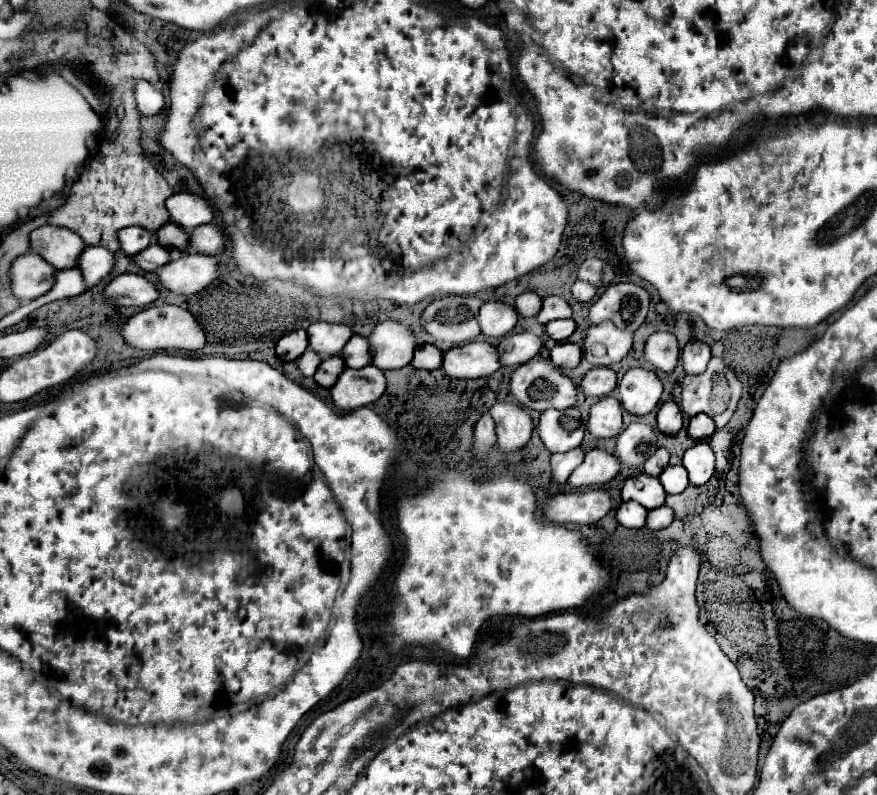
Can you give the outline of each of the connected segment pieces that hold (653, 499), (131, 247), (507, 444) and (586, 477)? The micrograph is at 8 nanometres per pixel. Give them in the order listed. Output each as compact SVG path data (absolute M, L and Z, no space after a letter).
M640 474L636 478L628 478L622 488L622 502L636 500L646 510L658 508L666 500L666 492L658 478L650 478L648 474Z
M128 226L118 232L118 240L120 240L120 250L124 254L132 256L132 254L138 254L140 250L150 246L152 234L140 226Z
M498 402L490 408L490 416L496 422L500 452L522 450L528 444L534 424L532 424L532 418L520 406Z
M590 450L586 452L584 462L570 474L568 484L572 488L586 488L596 484L610 482L620 470L620 462L616 462L616 456L608 454L606 450Z

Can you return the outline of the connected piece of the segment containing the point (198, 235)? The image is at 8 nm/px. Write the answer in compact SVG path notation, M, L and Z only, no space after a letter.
M202 224L190 232L188 248L194 248L200 254L216 256L224 250L224 246L226 246L226 238L224 238L222 230L214 224Z

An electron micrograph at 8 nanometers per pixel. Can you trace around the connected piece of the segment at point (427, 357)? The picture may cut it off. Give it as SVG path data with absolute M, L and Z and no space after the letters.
M422 344L416 348L410 364L414 368L422 368L422 370L436 370L442 366L442 352L432 344Z

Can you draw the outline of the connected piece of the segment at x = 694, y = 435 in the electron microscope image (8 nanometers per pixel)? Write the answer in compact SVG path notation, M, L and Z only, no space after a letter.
M698 414L696 418L692 418L690 420L690 424L688 424L688 436L692 438L692 440L706 440L706 438L710 438L712 434L714 434L714 422L712 422L712 418L710 416L706 416L706 414Z

